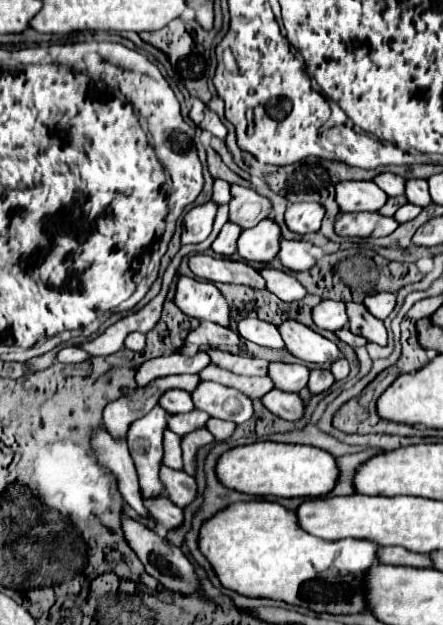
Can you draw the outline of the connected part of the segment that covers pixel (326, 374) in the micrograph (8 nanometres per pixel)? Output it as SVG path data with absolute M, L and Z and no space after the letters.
M312 369L310 371L310 381L308 381L308 389L310 393L322 393L326 389L330 389L334 383L334 377L328 369Z

